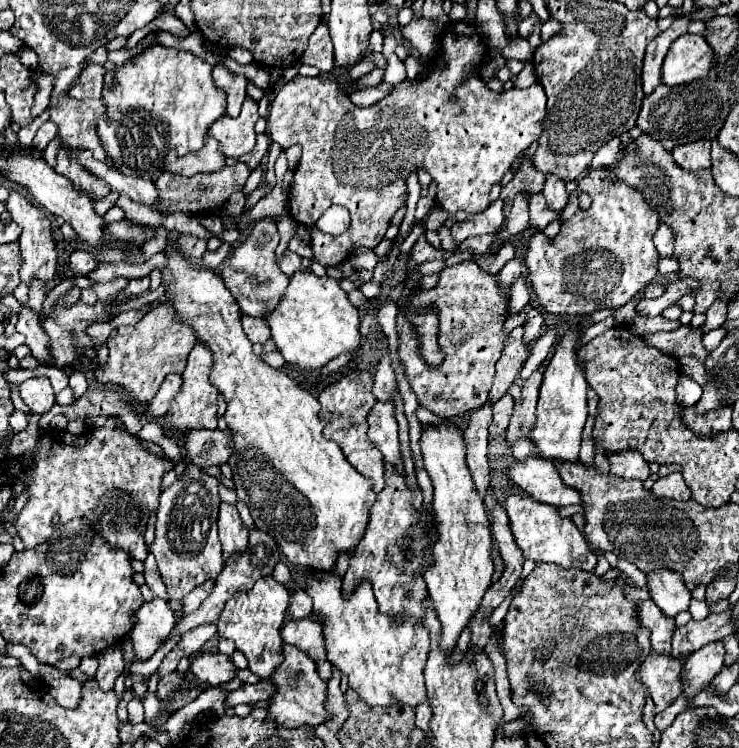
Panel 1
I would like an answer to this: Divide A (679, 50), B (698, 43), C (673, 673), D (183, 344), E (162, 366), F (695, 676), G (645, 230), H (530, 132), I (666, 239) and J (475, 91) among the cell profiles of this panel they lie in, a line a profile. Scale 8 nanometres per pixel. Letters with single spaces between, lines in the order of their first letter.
A B
C
D E
F
G
H J
I

